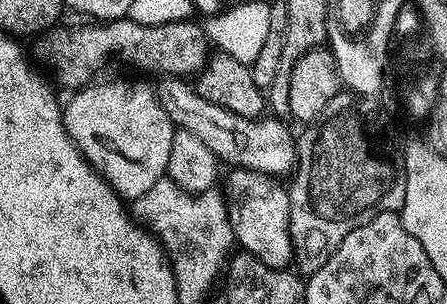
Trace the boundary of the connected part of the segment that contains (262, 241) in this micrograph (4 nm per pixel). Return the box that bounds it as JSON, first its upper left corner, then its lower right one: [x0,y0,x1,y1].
[229,171,295,268]

